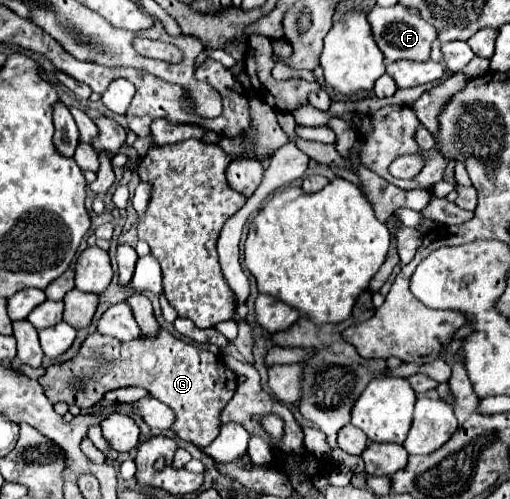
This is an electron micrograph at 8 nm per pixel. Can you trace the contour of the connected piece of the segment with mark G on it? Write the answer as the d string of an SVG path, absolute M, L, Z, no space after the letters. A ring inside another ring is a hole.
M164 329L154 341L136 339L130 343L120 343L114 337L92 333L86 337L74 359L50 365L38 381L52 403L66 401L68 405L78 405L84 411L100 403L102 395L108 391L120 387L142 387L176 413L176 421L172 425L174 433L196 447L206 447L218 437L220 409L224 409L236 391L236 375L218 355L178 341Z

